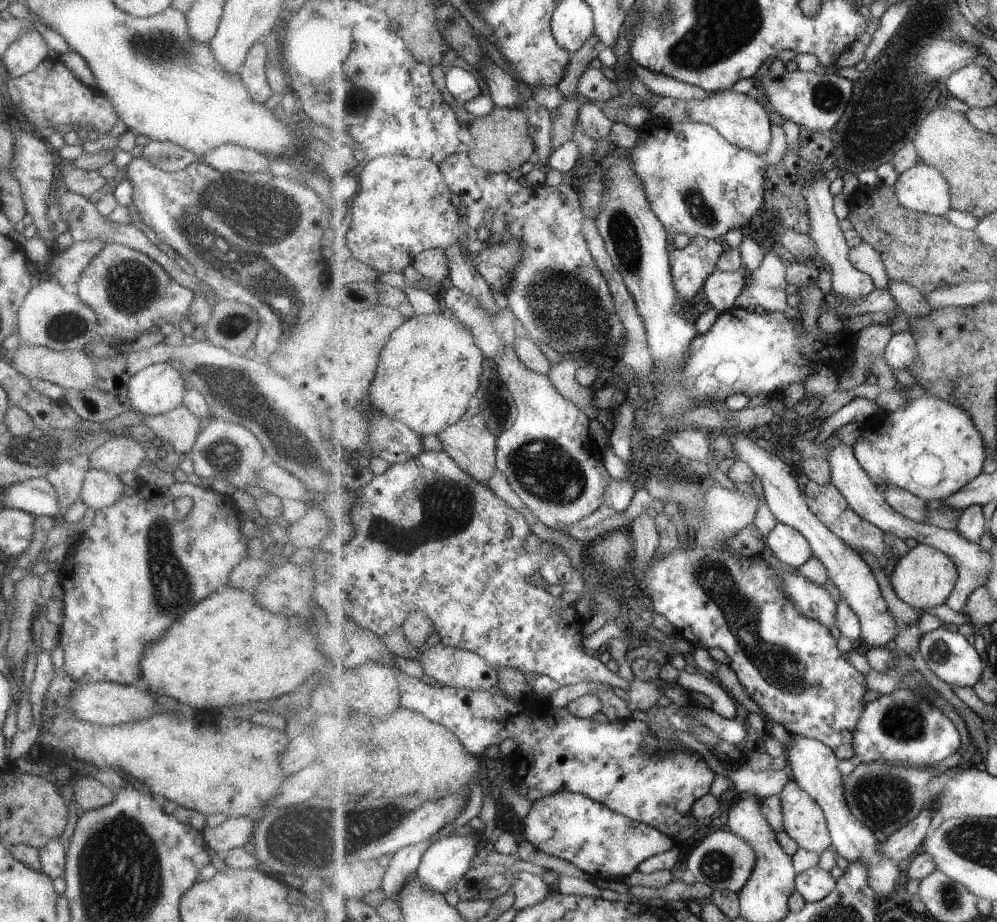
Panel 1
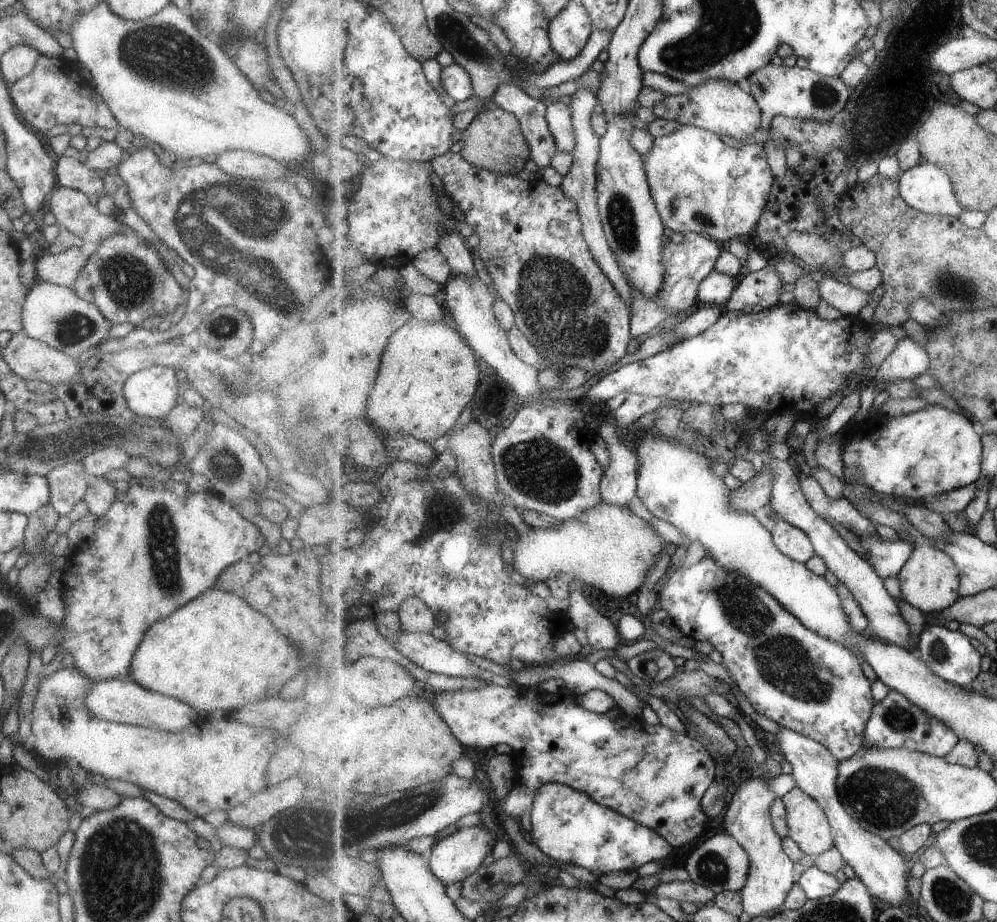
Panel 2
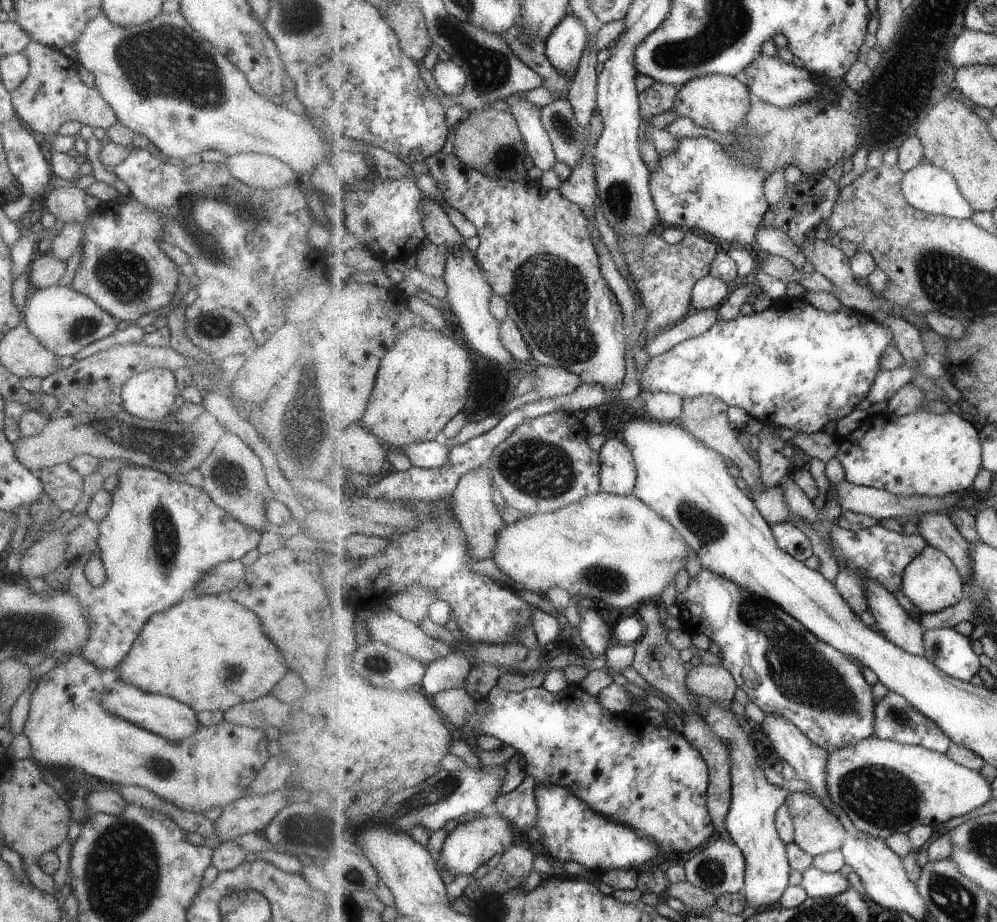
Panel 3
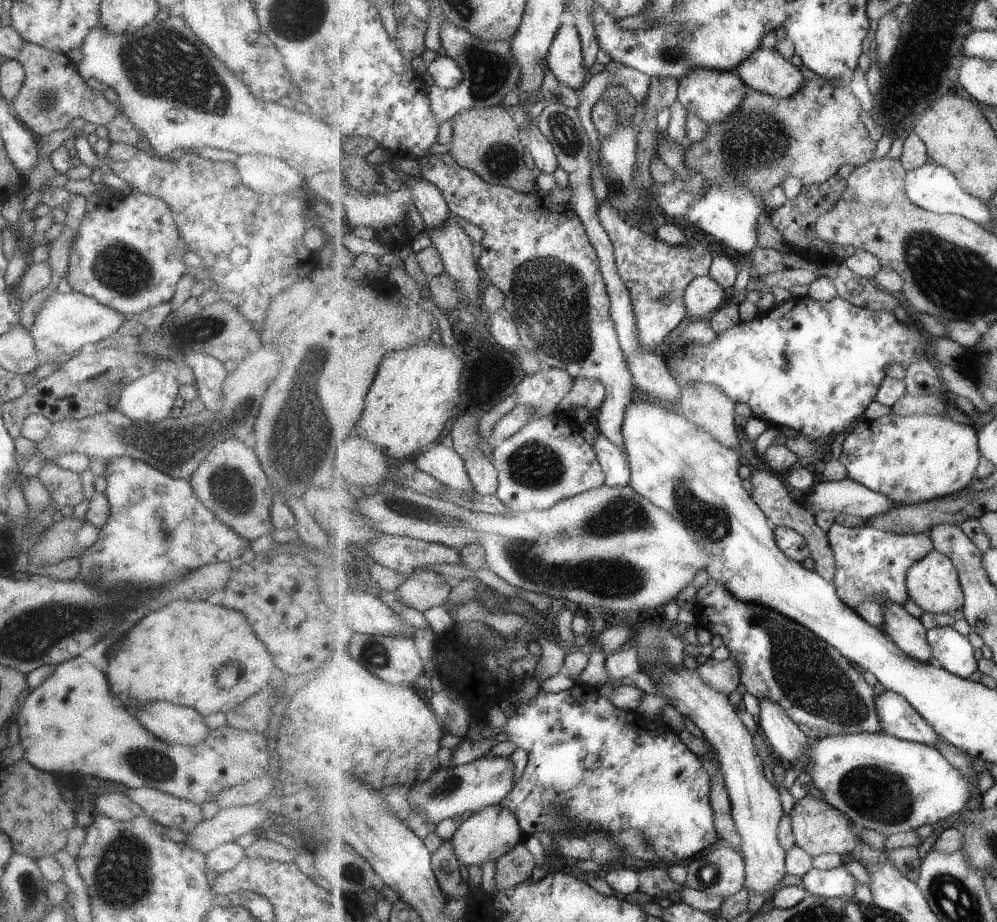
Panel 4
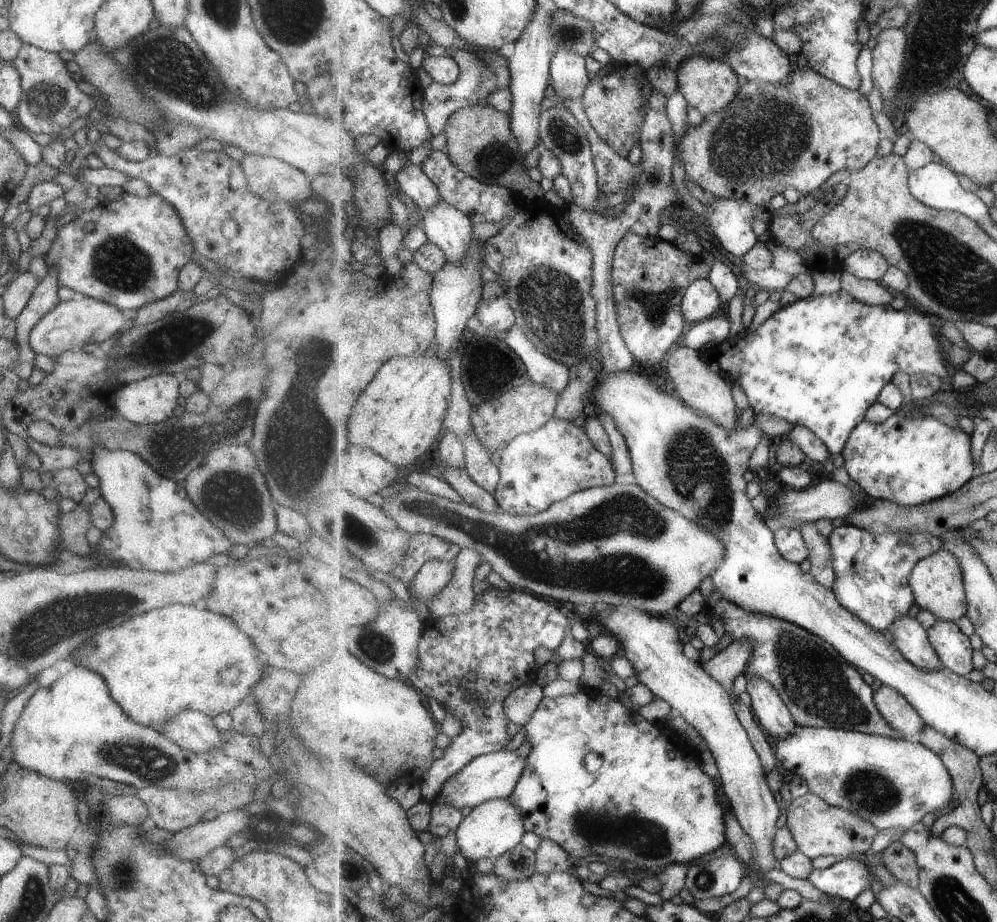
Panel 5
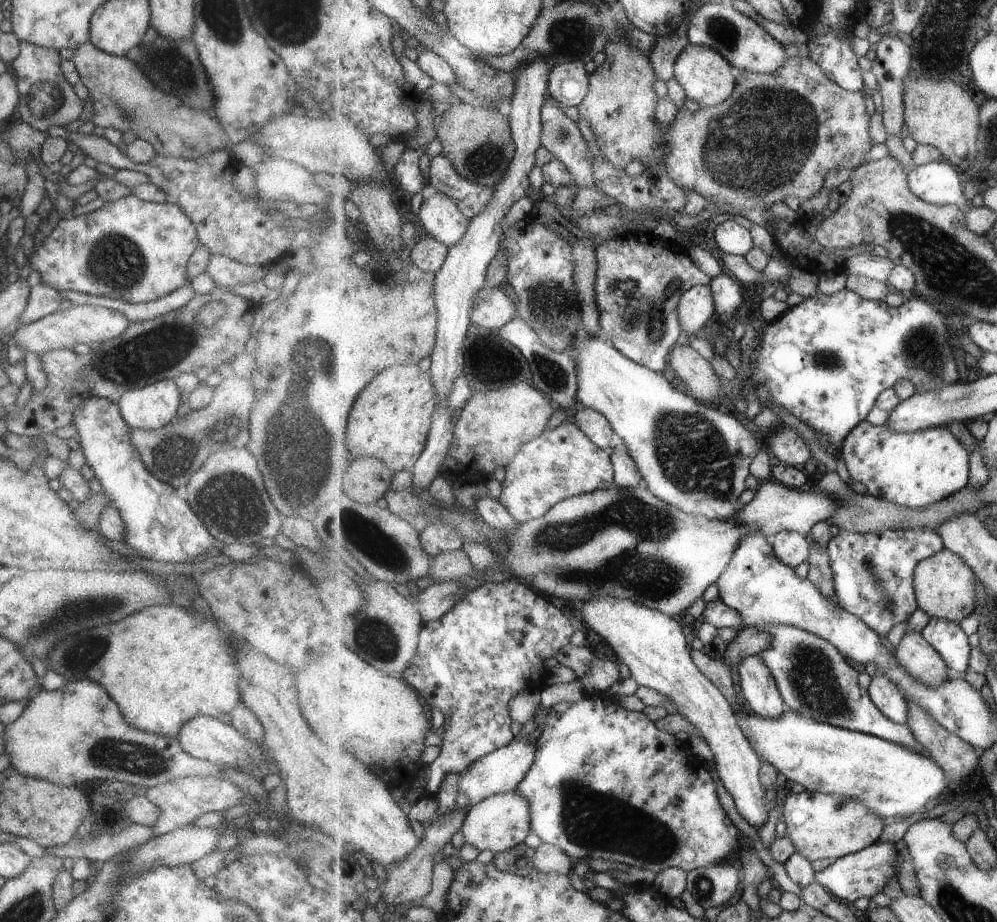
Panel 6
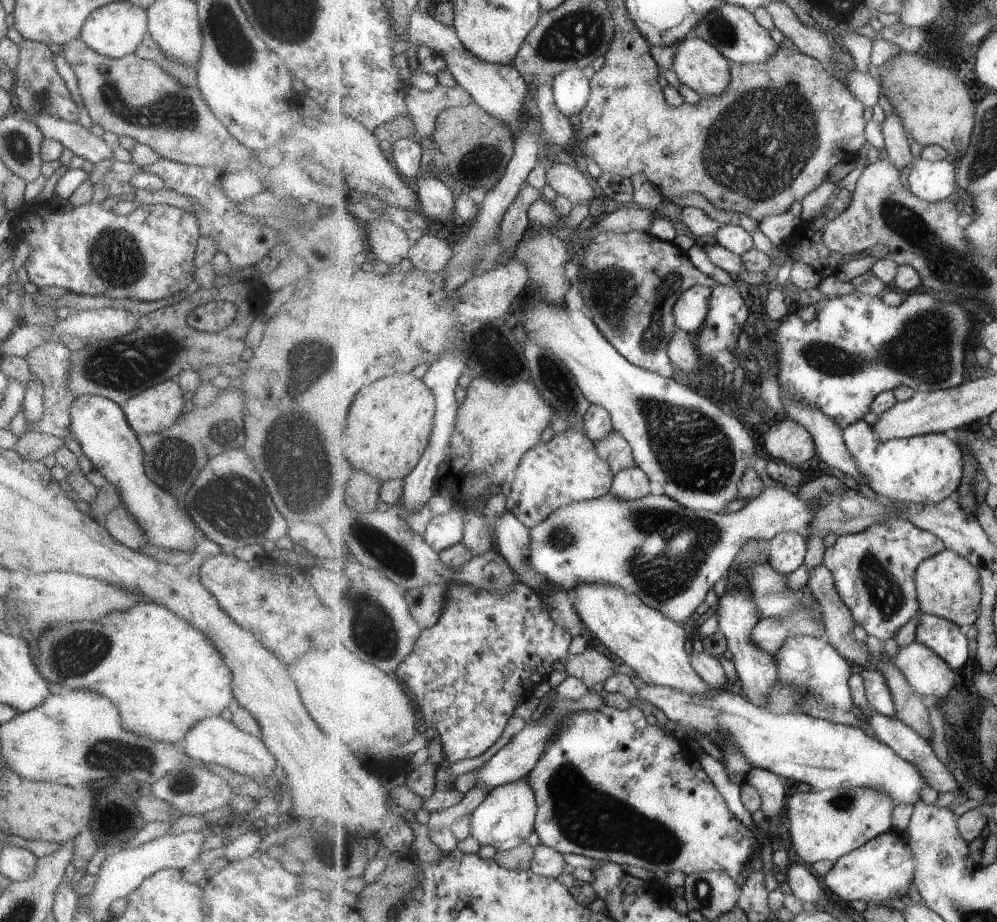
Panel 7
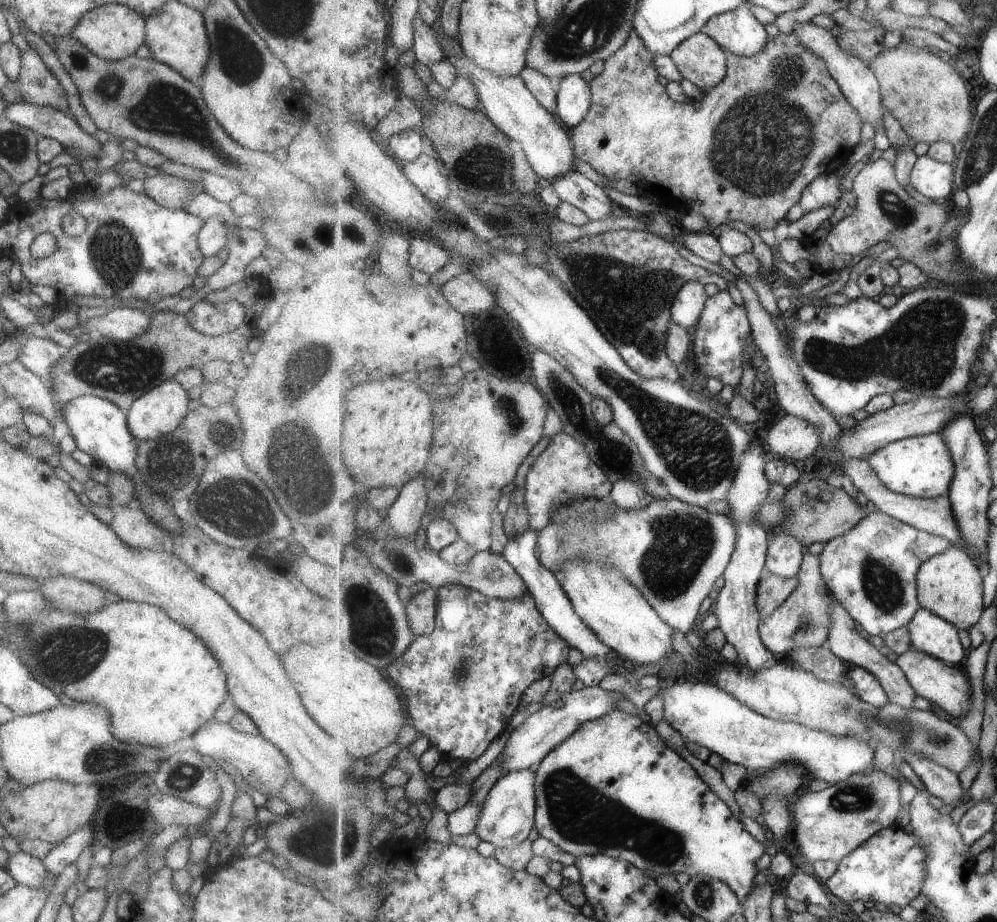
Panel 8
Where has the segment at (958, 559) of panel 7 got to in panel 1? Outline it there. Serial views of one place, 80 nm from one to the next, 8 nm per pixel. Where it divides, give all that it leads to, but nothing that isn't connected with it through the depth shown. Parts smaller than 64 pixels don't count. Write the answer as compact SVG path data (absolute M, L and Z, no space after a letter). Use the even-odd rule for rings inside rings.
M918 543L901 558L894 567L890 582L898 598L919 610L931 610L943 606L956 589L958 582L958 566L954 559L942 550Z

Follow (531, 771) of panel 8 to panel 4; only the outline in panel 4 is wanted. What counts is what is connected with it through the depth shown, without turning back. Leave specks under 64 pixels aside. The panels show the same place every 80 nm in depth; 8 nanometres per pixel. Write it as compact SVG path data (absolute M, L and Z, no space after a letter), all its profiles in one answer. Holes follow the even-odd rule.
M496 804L482 808L457 825L451 838L451 845L457 860L465 866L481 866L487 860L500 859L524 840L525 832L520 820L512 810Z

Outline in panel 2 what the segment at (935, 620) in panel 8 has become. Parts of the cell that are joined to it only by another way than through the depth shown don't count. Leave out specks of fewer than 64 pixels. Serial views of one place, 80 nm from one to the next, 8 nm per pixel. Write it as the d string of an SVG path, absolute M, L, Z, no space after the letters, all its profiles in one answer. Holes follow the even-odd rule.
M927 623L918 636L919 654L923 660L945 680L961 687L968 687L981 672L981 654L973 648L971 640L960 631L949 630L945 625Z

